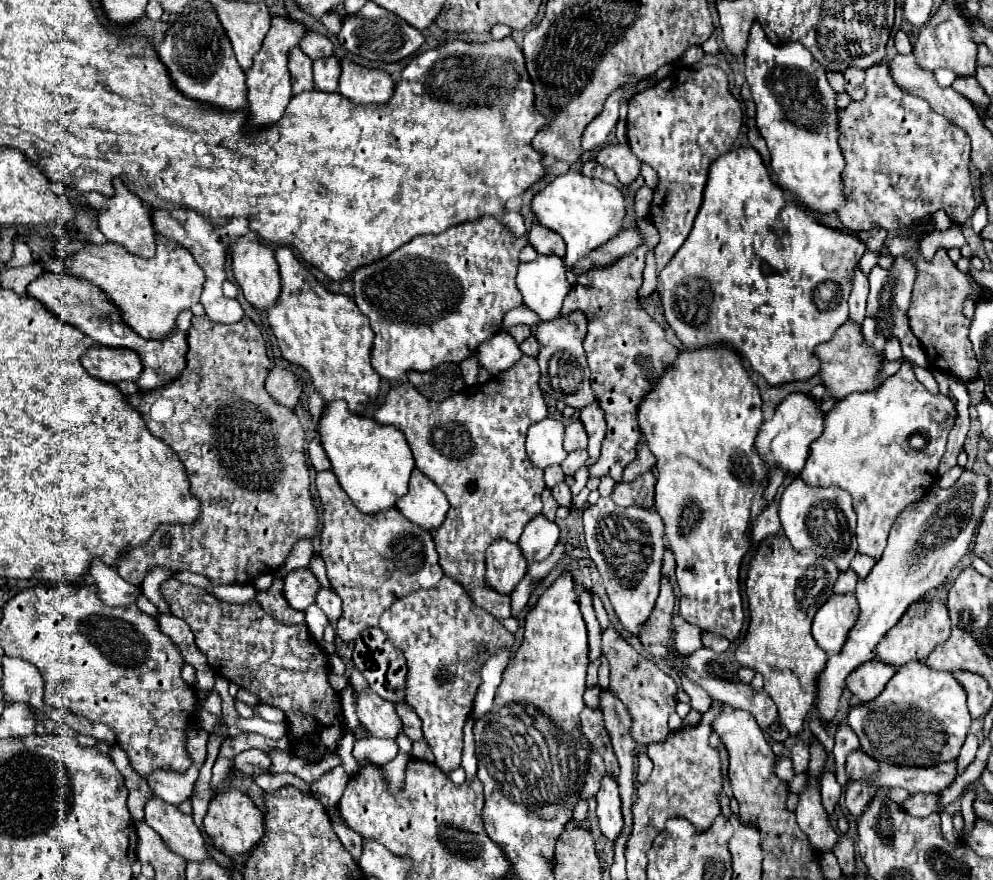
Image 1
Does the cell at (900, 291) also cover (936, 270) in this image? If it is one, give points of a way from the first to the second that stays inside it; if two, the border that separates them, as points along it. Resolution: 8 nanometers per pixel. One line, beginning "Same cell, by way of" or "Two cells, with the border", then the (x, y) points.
Two cells, with the border (896, 257), (905, 256), (909, 258), (913, 262), (916, 271), (911, 302), (906, 312), (909, 330)

